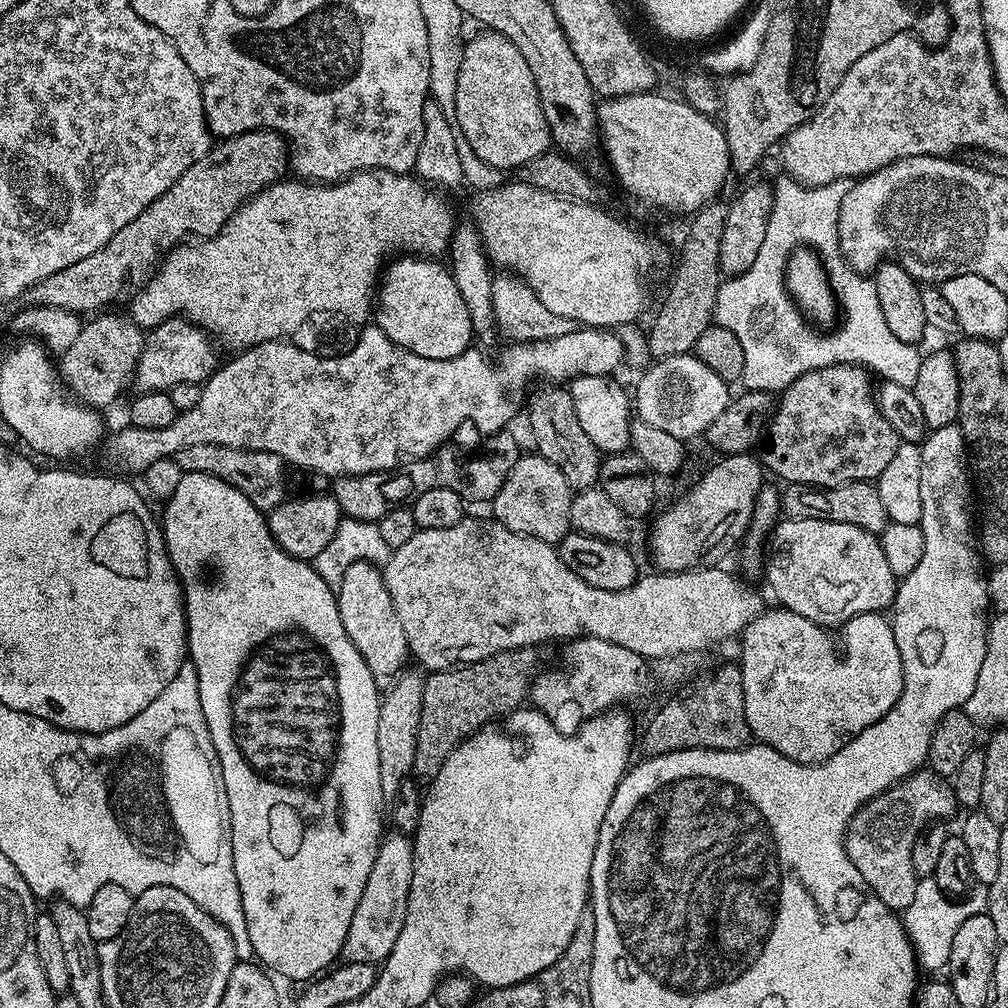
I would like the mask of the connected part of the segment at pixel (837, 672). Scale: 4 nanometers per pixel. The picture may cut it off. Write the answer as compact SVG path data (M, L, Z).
M783 606L775 607L769 607L761 612L758 618L754 618L754 622L750 622L744 628L738 640L738 645L740 644L738 663L742 674L742 698L746 702L746 722L750 726L753 737L759 743L778 750L778 754L782 754L799 764L823 764L826 758L830 758L835 752L842 750L842 746L846 746L846 742L850 742L858 734L862 734L862 730L866 730L866 726L874 726L874 722L881 720L894 706L894 702L898 702L904 685L902 654L898 654L898 642L894 642L894 630L889 617L879 612L858 614L854 619L848 621L846 625L846 631L848 631L848 657L843 660L840 657L839 650L836 649L835 642L828 637L831 635L820 625L810 622L810 618L802 618L802 614L794 614L790 609Z

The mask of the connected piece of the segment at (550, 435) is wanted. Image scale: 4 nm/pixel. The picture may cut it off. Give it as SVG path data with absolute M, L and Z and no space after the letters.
M540 386L528 400L528 424L532 427L535 451L546 457L566 478L574 490L597 487L600 479L601 452L590 442L578 423L578 413L574 410L574 398L564 386Z

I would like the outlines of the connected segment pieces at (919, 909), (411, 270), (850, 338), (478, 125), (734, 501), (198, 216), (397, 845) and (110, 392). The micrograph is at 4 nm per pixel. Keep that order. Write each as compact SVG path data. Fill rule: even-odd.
M920 878L916 881L914 890L914 902L902 914L904 932L912 942L912 949L916 952L916 963L928 974L940 974L945 971L950 962L950 946L954 946L954 934L958 934L958 926L966 922L974 914L985 911L988 906L987 895L983 891L976 890L967 898L957 902L955 899L945 896L944 891L938 886L938 882L931 878Z
M410 254L395 259L383 271L378 284L378 295L374 300L374 324L398 346L418 354L422 358L454 358L458 354L469 351L473 343L470 310L466 310L466 302L462 302L462 294L458 294L458 286L454 282L451 271L439 259L429 258L423 254Z
M780 174L774 180L773 206L770 220L766 222L762 246L750 270L721 283L718 302L714 306L715 323L726 326L726 330L730 330L730 334L734 334L742 345L742 355L746 361L742 377L745 389L779 394L802 378L802 374L835 364L867 368L869 373L876 375L877 372L881 381L898 382L898 386L910 389L916 384L922 359L921 349L914 344L898 342L890 326L886 326L886 318L882 318L875 279L852 269L840 252L839 207L848 190L849 185L843 180L813 188L799 184L787 174ZM801 246L812 249L824 262L840 319L831 330L813 327L788 295L784 268L788 257Z
M480 30L469 44L467 41L463 45L454 124L459 135L470 142L474 154L491 168L519 170L549 151L552 135L542 114L536 79L510 38Z
M739 452L733 456L721 455L719 459L717 459L720 461L718 461L717 464L714 465L713 468L710 469L709 472L697 482L696 489L694 489L693 492L688 492L684 497L681 498L681 500L674 501L673 504L670 505L669 508L657 518L652 528L652 537L650 537L648 540L648 552L650 555L652 555L653 562L656 563L656 566L654 566L656 572L689 572L695 568L716 566L719 565L721 561L723 561L720 560L723 558L723 556L730 555L731 552L735 550L735 548L737 551L738 545L748 534L748 527L752 521L752 515L754 514L754 506L756 505L758 494L763 488L766 487L766 480L764 480L764 476L766 477L766 469L763 463L761 463L757 457L755 460L754 457L755 455L753 455L752 452Z
M268 128L221 139L205 156L198 158L198 162L194 162L166 194L150 202L134 222L126 222L110 242L94 250L94 254L86 254L86 258L74 262L74 266L66 266L66 270L58 270L58 274L50 274L50 278L42 278L42 282L30 286L20 295L19 303L57 307L77 314L99 313L107 309L104 308L107 304L114 303L131 284L147 284L162 257L174 246L189 238L218 235L246 201L275 184L289 168L287 140Z
M393 831L391 835L385 835L380 841L374 866L370 866L370 878L366 878L366 890L362 890L362 898L358 898L358 907L354 909L354 918L350 918L350 930L346 934L342 953L343 959L349 964L366 962L379 965L390 954L390 950L394 950L394 942L398 942L398 934L402 934L402 922L406 922L406 906L410 902L410 878L414 878L413 837L398 831Z
M108 314L93 315L70 348L58 356L58 371L64 387L71 390L80 403L97 410L114 403L123 394L124 387L133 383L144 352L145 333L132 319L127 315L104 315Z

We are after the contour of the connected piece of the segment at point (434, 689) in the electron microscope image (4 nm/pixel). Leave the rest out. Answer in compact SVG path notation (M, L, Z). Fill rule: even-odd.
M516 648L513 652L499 652L490 658L486 658L482 662L474 662L473 664L462 664L458 668L443 668L440 672L429 671L424 676L424 689L422 690L422 722L418 722L418 750L414 754L414 766L412 767L412 776L415 777L421 785L427 786L431 784L434 778L438 778L438 770L442 770L442 762L446 762L446 758L450 758L450 754L460 745L461 740L466 736L471 736L473 732L479 732L481 728L491 725L497 718L503 718L510 712L516 711L525 703L526 697L530 692L530 685L537 673L536 668L536 648Z

